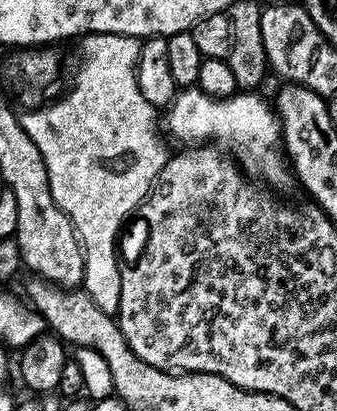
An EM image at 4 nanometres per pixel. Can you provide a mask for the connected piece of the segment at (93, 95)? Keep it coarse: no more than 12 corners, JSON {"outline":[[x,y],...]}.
{"outline":[[79,41],[76,85],[20,116],[120,306],[116,235],[168,161],[138,90],[141,41]]}

